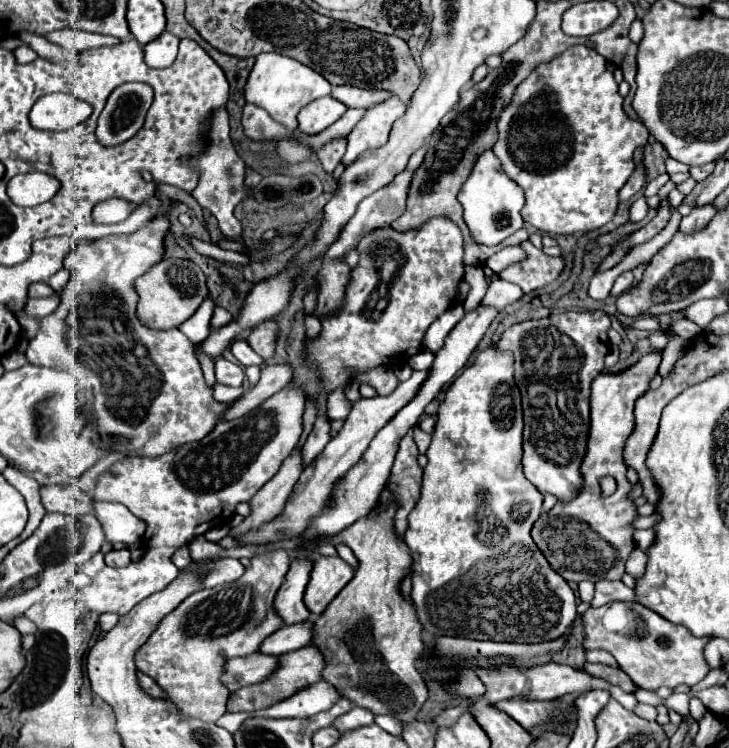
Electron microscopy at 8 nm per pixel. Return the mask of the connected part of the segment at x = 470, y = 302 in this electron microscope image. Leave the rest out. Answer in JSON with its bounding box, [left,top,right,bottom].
[463,265,488,313]

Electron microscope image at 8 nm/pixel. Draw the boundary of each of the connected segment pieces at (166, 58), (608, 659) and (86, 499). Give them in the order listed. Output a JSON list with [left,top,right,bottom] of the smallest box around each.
[[143,31,179,69],[587,650,617,667],[41,485,93,515]]

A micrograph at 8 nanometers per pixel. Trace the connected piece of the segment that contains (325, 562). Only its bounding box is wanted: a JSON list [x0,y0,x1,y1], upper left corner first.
[305,557,353,615]

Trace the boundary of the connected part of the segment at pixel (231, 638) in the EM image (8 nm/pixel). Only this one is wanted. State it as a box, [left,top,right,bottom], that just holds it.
[137,547,289,721]

